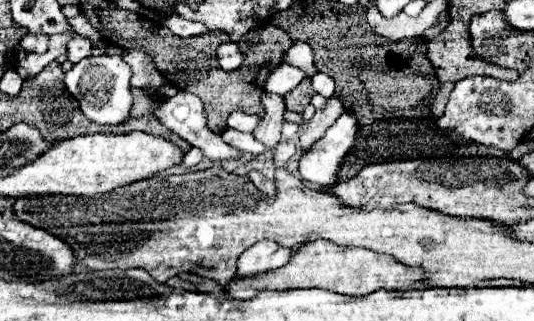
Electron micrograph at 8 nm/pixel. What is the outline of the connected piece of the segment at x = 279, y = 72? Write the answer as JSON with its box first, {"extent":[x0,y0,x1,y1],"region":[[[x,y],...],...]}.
{"extent":[265,62,305,96],"region":[[[283,62],[283,64],[277,66],[277,70],[273,70],[273,74],[267,78],[265,90],[283,96],[285,92],[293,90],[303,78],[305,78],[305,74],[303,74],[301,70],[297,70],[295,66],[289,66],[289,64]]]}

